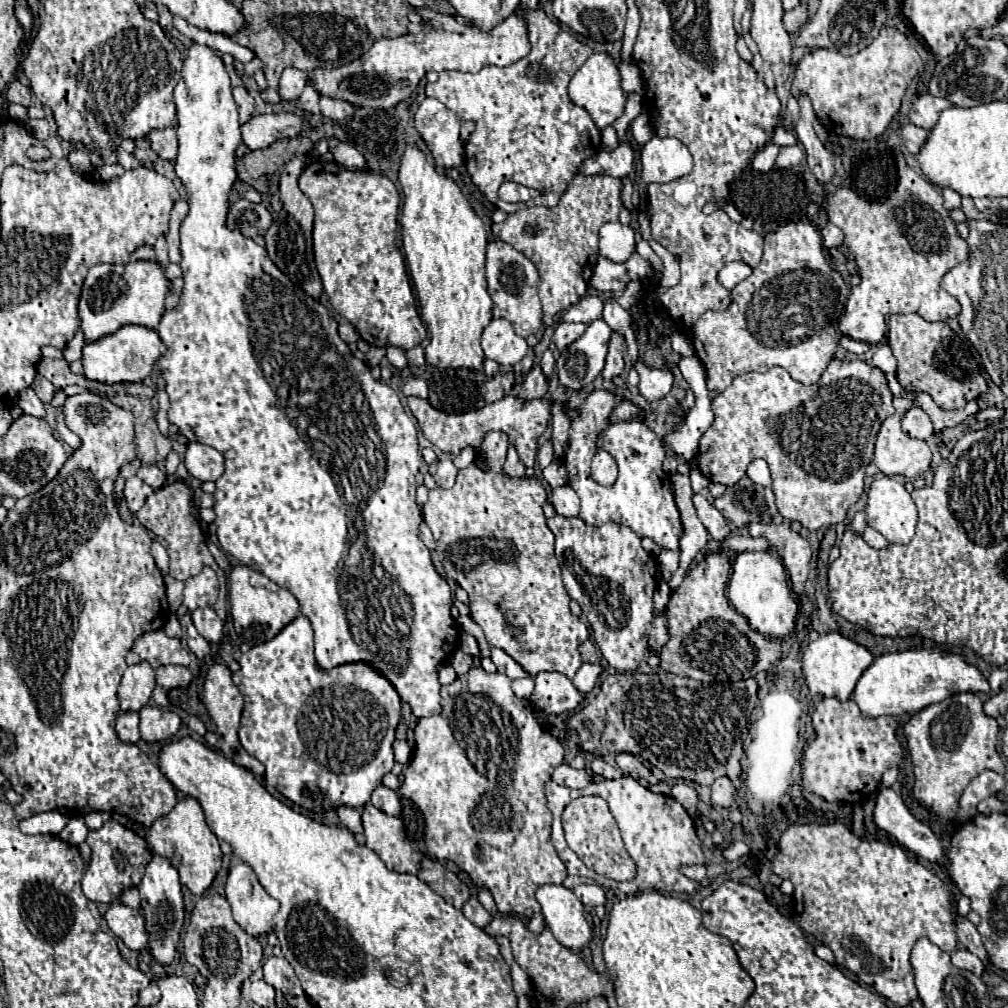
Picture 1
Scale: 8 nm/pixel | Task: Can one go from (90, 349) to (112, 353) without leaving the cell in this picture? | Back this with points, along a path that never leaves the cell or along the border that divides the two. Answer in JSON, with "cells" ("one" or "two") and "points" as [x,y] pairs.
{"cells":"one","points":[[101,354]]}

